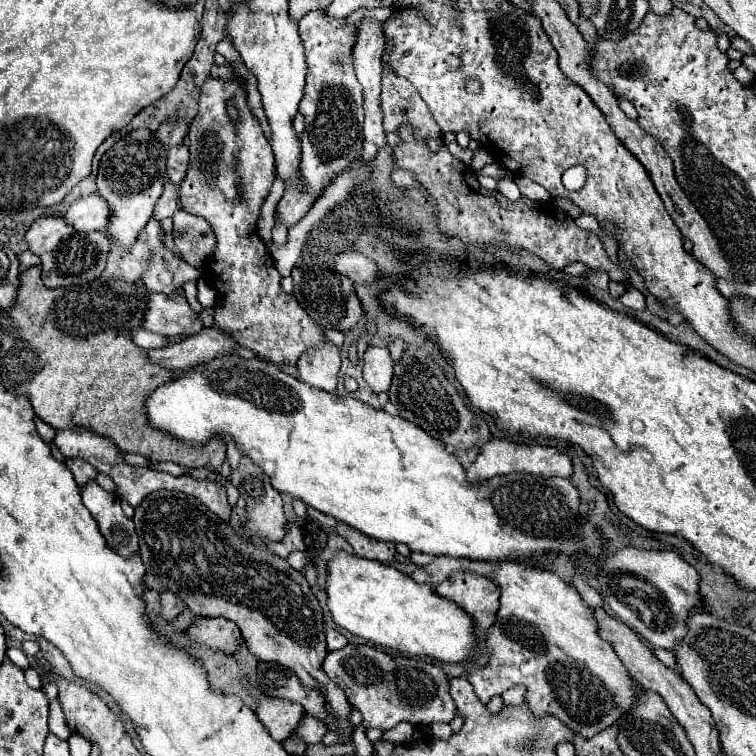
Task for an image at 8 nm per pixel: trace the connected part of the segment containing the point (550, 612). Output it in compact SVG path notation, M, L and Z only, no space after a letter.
M514 559L494 561L492 581L500 587L502 595L496 621L486 635L488 663L484 667L470 669L464 677L474 687L478 699L486 705L492 697L502 695L504 691L516 685L524 685L524 701L528 701L528 709L532 709L532 713L552 713L584 739L590 739L612 723L616 723L622 713L632 707L636 699L636 685L618 655L614 653L612 645L598 637L592 609L584 605L578 591L566 581L562 581L554 571L526 565Z

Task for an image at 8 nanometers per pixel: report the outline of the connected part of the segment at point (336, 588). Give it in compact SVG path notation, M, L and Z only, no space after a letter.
M336 551L336 555L326 565L326 595L334 623L356 637L372 641L374 645L396 649L414 657L432 657L444 663L458 663L474 653L476 639L472 619L458 605L440 597L432 587L412 581L410 575L400 573L392 565L380 565L380 561L370 561L348 555L346 551Z

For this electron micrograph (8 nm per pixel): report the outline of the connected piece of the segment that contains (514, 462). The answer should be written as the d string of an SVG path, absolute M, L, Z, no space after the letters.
M490 439L476 461L466 469L466 479L470 483L486 481L496 475L510 475L510 473L528 473L528 475L538 475L538 477L564 477L568 479L572 475L572 461L568 455L558 453L552 447L542 447L542 445L516 445L508 439Z

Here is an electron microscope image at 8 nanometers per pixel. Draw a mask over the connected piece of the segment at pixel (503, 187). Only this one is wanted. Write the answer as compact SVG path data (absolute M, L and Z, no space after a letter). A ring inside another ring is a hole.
M500 179L498 181L498 191L508 197L510 201L516 201L520 197L520 189L516 187L516 183L512 179Z

